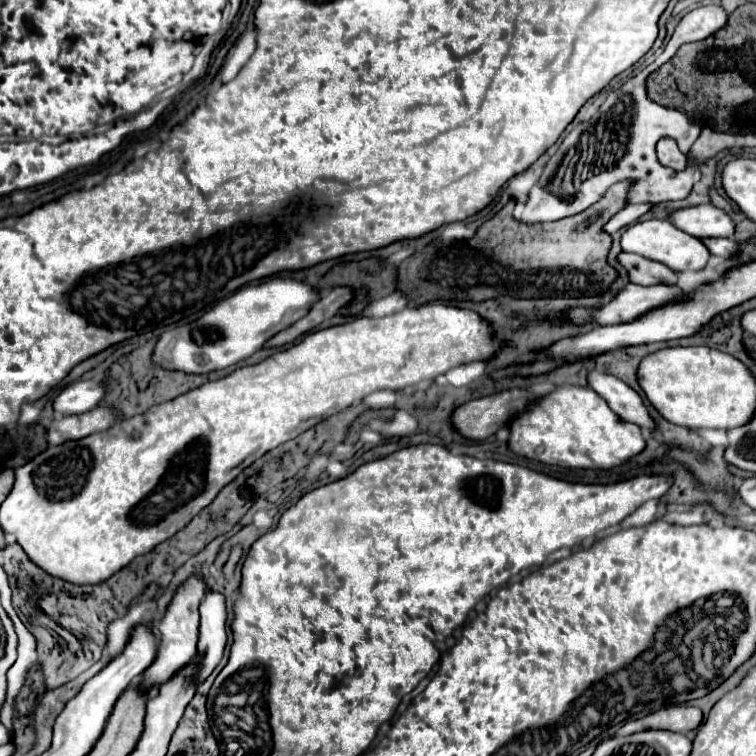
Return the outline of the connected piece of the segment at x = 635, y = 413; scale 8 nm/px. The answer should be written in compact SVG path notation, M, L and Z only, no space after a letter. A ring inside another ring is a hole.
M594 369L588 373L588 387L594 389L620 419L636 423L644 431L652 431L656 427L640 395L632 387L628 387L624 381L620 381L618 377Z

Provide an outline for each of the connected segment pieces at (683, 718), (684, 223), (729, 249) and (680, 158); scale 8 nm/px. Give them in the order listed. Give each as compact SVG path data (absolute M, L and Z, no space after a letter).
M672 705L640 719L628 719L618 733L630 735L636 731L646 731L646 729L666 729L666 731L686 733L686 731L696 729L700 721L702 721L702 711L698 707Z
M712 203L672 211L668 219L678 229L694 237L732 237L734 235L732 219Z
M700 239L700 241L708 247L710 255L720 255L724 259L734 257L734 253L738 251L738 243L734 239Z
M662 137L656 145L656 153L658 153L658 161L664 167L670 167L674 171L682 171L686 167L686 155L680 153L678 145L674 143L674 139L670 137Z

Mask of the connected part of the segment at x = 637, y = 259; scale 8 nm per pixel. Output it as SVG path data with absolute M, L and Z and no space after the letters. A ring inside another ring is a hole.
M620 253L618 263L628 271L630 283L634 285L674 285L676 283L676 273L668 267L662 267L662 263L656 263L652 259L646 259L636 253Z

